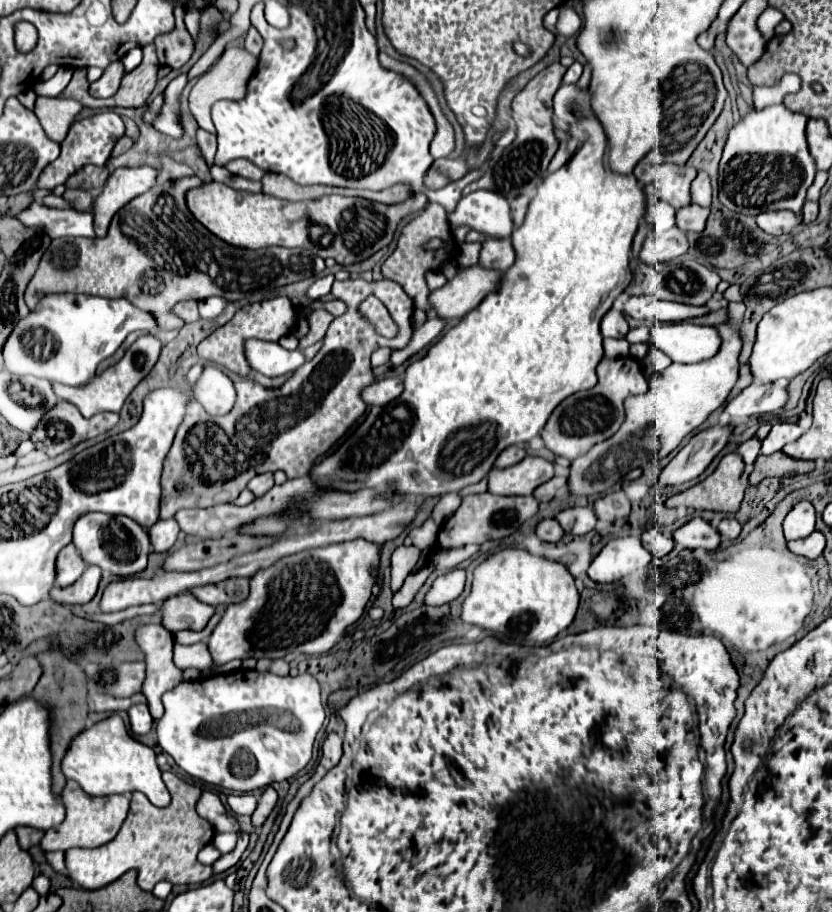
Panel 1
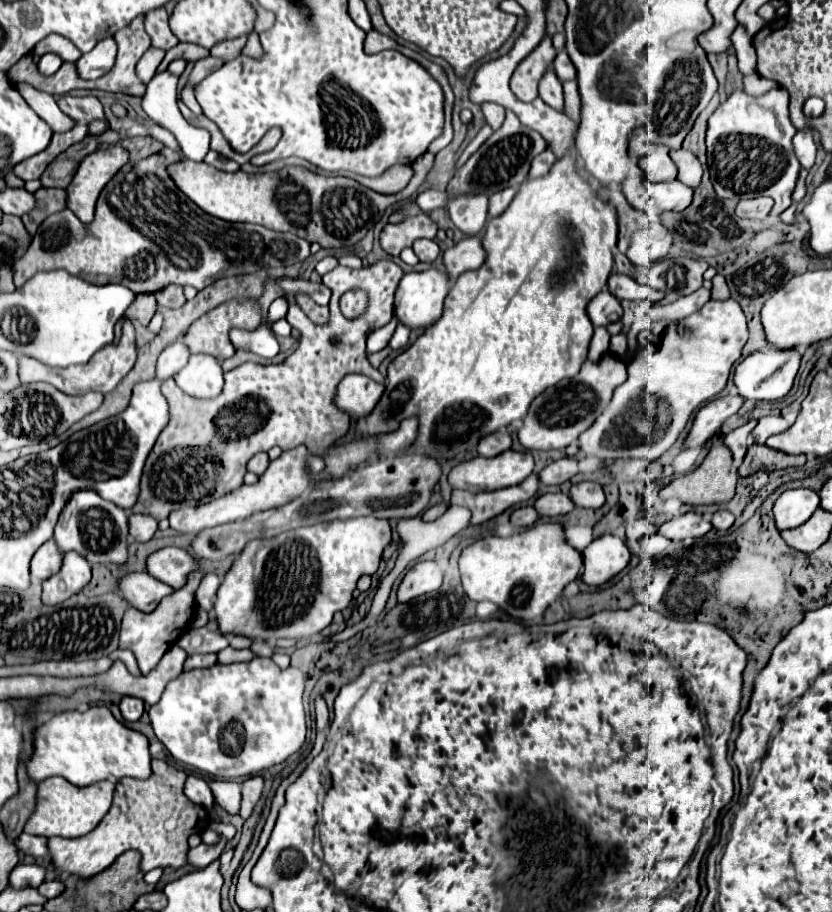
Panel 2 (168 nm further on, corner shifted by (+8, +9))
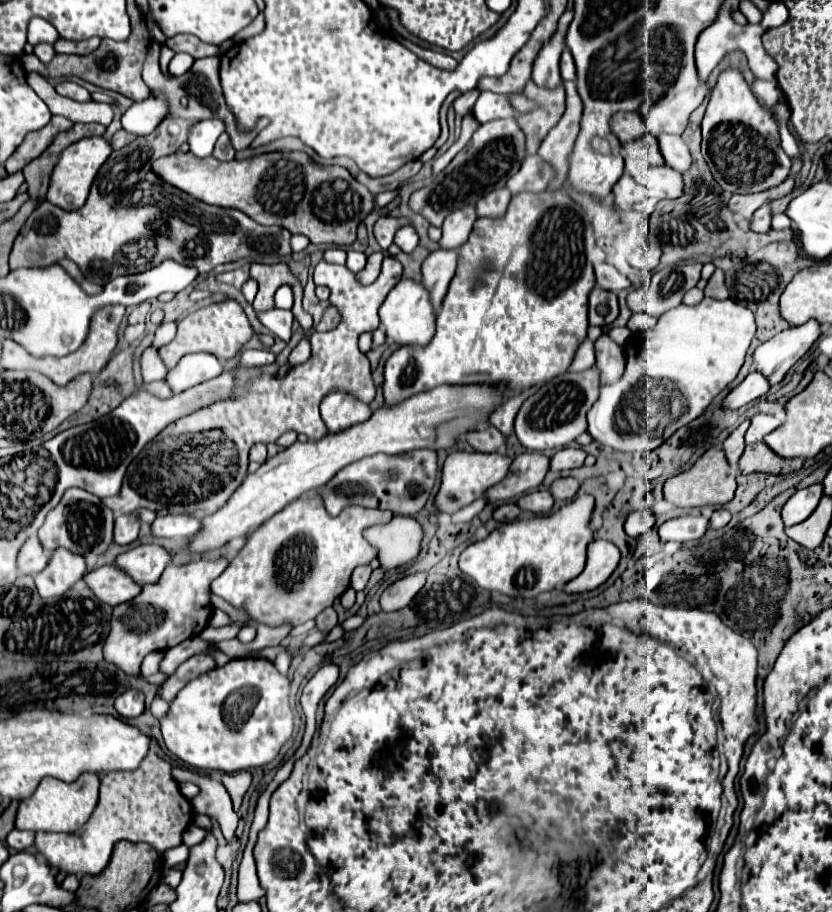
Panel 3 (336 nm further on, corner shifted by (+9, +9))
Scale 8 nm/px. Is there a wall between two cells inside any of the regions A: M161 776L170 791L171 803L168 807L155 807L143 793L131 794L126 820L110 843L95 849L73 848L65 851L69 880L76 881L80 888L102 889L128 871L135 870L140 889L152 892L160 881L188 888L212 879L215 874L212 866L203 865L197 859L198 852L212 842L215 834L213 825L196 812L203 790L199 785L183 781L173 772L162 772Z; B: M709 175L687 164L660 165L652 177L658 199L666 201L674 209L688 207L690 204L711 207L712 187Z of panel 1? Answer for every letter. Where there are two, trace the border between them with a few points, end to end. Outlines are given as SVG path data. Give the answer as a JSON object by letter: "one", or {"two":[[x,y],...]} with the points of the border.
{"A":"one","B":{"two":[[698,171],[690,186],[692,203]]}}

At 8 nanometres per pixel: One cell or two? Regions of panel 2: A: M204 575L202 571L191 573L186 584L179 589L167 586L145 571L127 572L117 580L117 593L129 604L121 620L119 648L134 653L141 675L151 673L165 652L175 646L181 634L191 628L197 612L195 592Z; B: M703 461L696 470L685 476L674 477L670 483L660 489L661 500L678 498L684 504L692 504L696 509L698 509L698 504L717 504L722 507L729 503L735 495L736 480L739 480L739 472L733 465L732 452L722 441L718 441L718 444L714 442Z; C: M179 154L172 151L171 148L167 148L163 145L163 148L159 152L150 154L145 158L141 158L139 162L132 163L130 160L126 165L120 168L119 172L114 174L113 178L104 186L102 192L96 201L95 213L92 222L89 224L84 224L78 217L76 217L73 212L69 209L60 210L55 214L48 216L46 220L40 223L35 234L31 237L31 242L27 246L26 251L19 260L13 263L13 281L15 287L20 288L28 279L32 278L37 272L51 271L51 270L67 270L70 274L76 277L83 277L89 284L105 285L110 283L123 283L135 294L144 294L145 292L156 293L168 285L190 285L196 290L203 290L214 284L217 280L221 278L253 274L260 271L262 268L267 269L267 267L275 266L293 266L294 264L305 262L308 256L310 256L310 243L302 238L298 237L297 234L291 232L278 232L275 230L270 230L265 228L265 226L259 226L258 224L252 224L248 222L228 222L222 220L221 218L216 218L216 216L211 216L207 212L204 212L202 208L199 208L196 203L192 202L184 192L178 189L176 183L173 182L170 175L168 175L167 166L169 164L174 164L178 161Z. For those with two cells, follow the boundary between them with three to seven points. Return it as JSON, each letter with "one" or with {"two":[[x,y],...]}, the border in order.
{"A":{"two":[[174,589],[149,611],[132,606],[129,607]]},"B":"one","C":"one"}

